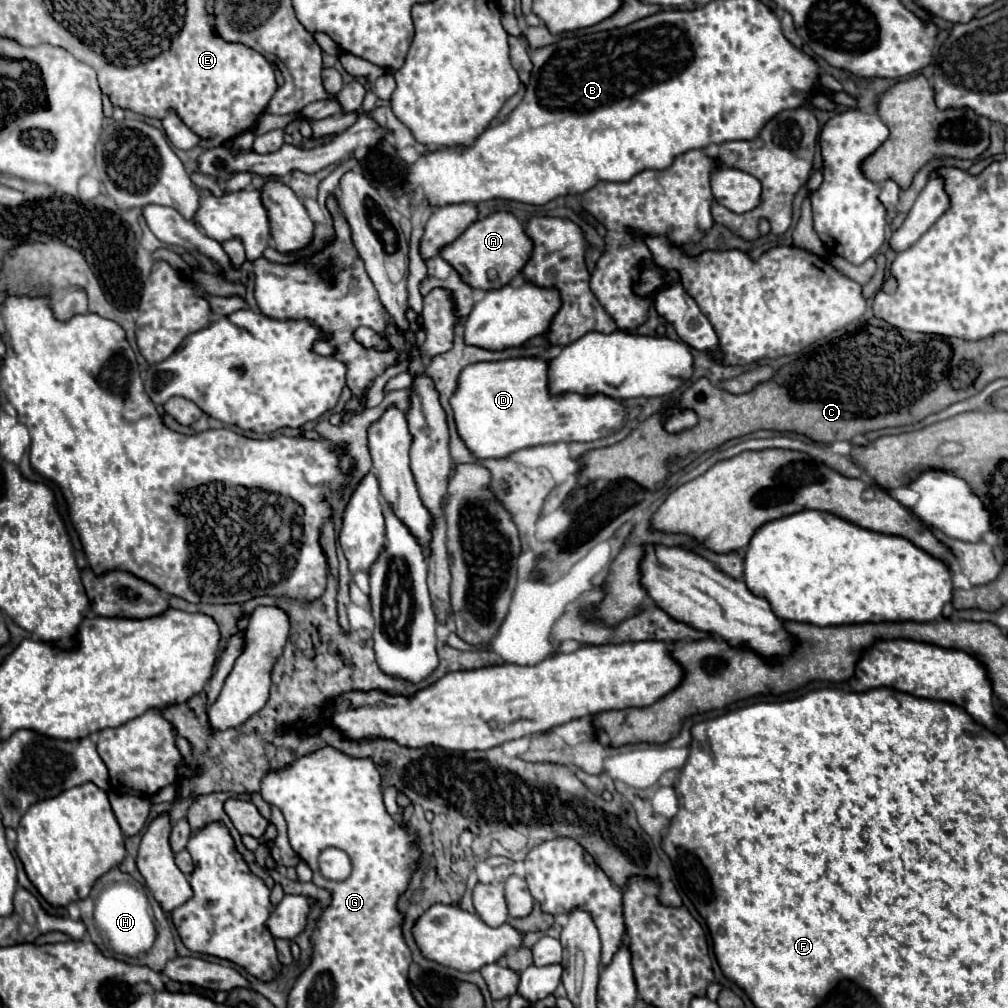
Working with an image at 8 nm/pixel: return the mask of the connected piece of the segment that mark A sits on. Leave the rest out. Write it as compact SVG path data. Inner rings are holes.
M494 212L486 216L484 220L476 220L466 228L466 232L456 238L452 244L448 244L440 256L468 282L472 288L480 290L492 290L494 282L486 280L486 272L490 268L498 270L498 280L496 286L502 288L510 284L524 268L528 258L532 256L532 238L526 234L522 222L510 214L510 212Z

